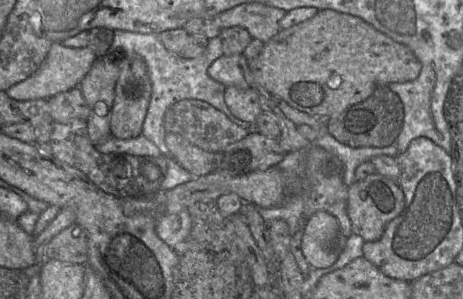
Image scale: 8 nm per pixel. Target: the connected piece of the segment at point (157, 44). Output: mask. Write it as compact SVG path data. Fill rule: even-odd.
M121 30L115 37L111 51L124 50L134 53L141 56L145 62L151 81L152 93L142 134L146 135L147 138L158 146L161 154L171 155L165 142L165 114L172 105L183 99L199 98L209 102L227 115L231 115L225 103L226 88L229 84L215 80L209 74L209 69L213 63L231 51L228 49L227 40L219 35L213 38L212 46L208 51L193 57L184 57L171 49L166 43L166 32L131 32Z

